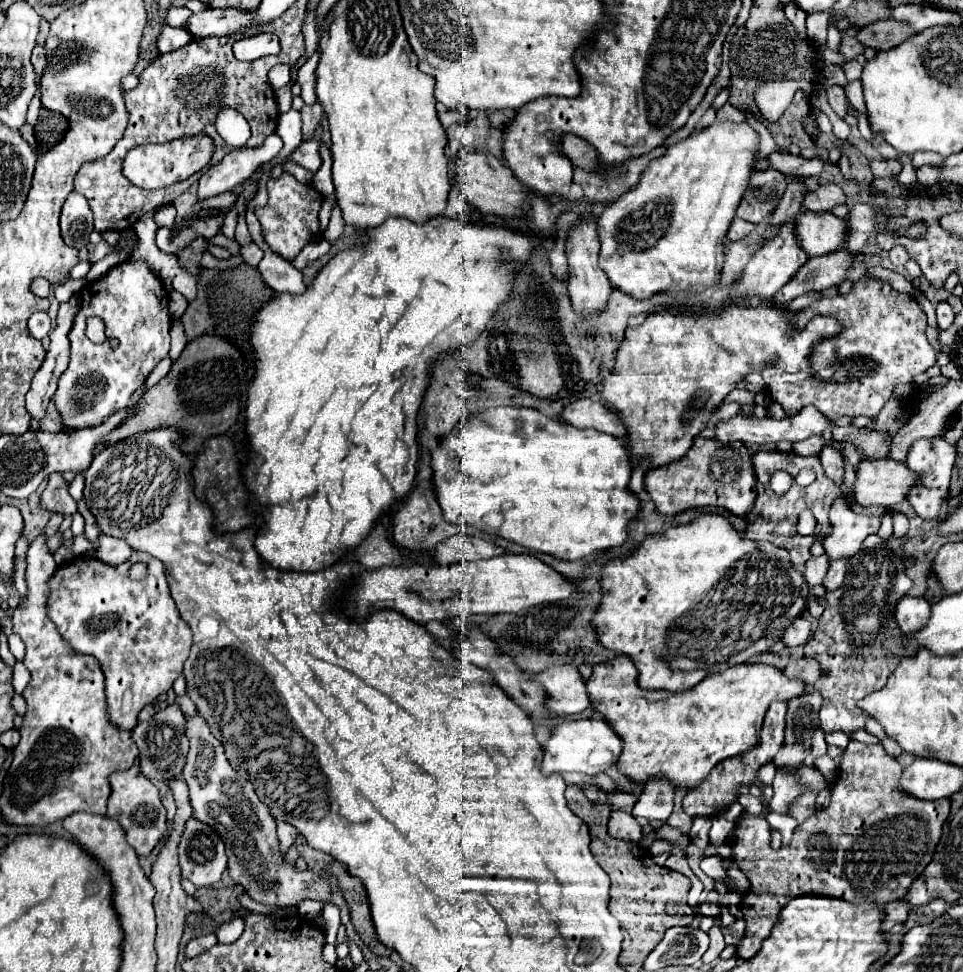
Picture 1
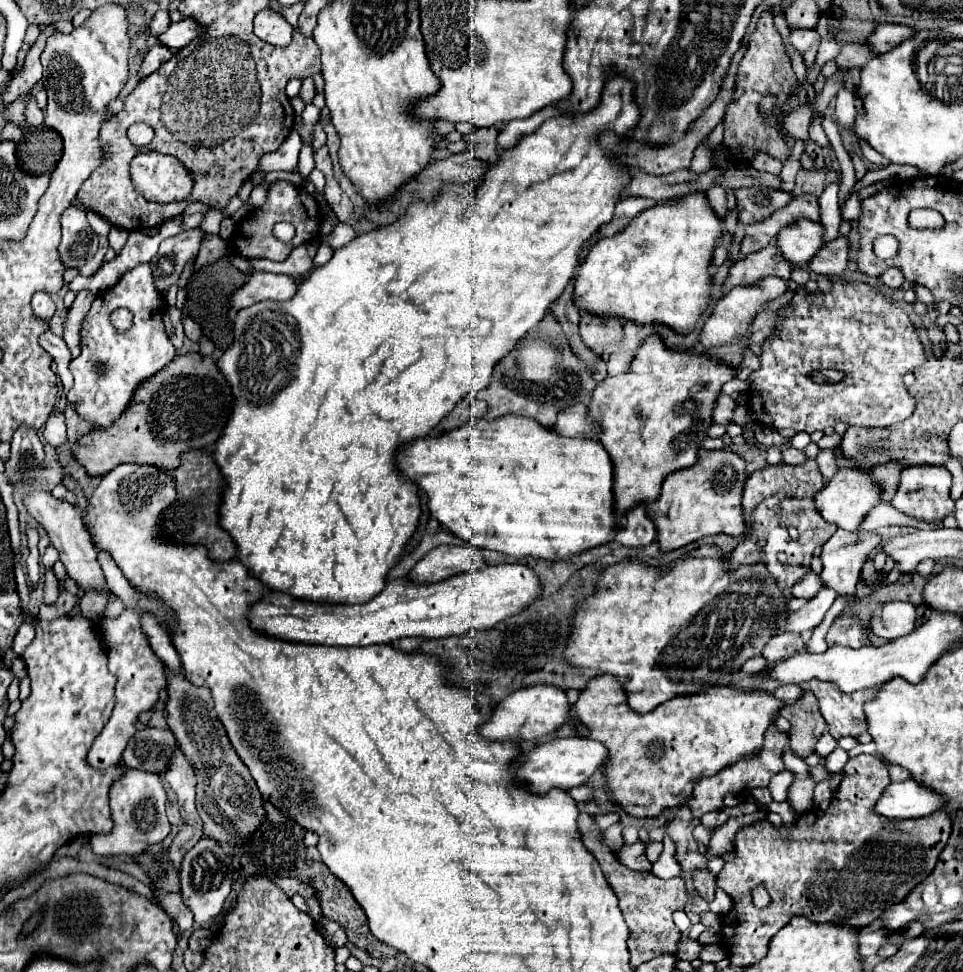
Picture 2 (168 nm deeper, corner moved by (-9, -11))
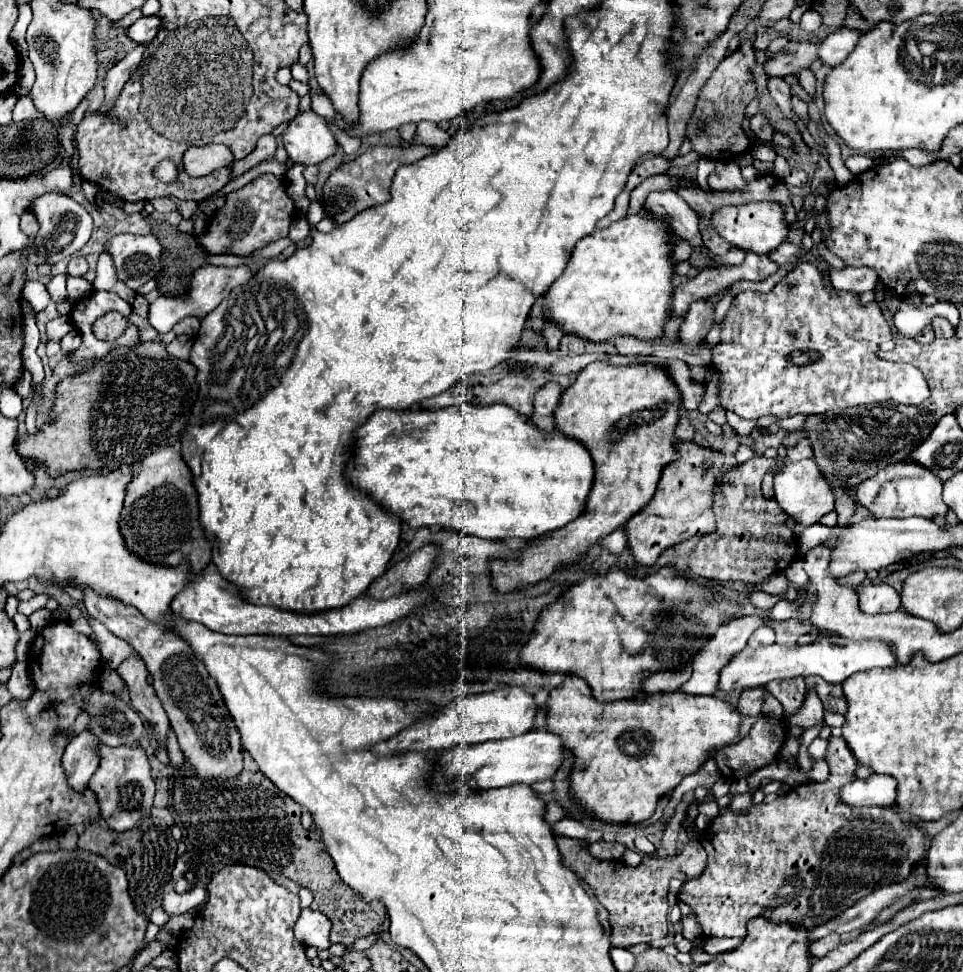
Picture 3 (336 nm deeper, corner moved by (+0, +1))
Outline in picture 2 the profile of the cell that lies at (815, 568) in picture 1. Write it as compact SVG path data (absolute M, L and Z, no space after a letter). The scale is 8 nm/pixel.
M810 572L804 578L800 578L800 582L796 582L796 586L792 586L790 596L792 598L806 598L806 600L810 600L810 598L814 598L814 594L818 594L820 588L822 588L822 582L820 582L818 574Z

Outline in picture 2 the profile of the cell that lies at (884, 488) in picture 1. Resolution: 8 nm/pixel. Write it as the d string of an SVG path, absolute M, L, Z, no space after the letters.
M840 468L834 474L834 478L830 478L824 484L824 488L814 494L814 506L816 506L816 512L820 516L824 516L824 520L828 524L834 524L842 530L856 530L862 524L866 512L880 504L880 494L882 494L882 490L870 480L868 472Z

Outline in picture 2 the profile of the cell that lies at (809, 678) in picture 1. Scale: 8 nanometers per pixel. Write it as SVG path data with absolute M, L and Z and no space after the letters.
M786 684L786 686L776 688L772 694L774 694L778 700L782 700L782 704L784 704L784 706L788 706L790 702L796 702L796 698L800 698L802 688L800 688L800 686L796 686L796 684Z

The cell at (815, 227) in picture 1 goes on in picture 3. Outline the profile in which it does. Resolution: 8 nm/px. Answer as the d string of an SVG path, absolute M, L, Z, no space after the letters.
M757 202L747 206L727 206L713 214L713 228L733 246L753 250L757 254L771 254L789 236L789 224L785 222L785 210L779 202Z

